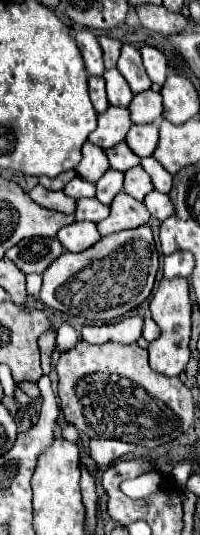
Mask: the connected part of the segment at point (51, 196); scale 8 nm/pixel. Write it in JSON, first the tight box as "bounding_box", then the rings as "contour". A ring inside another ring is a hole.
{"bounding_box":[29,185,77,213],"contour":[[[35,185],[29,191],[29,195],[37,205],[51,211],[59,211],[59,213],[73,213],[77,205],[77,201],[67,197],[63,191],[47,191],[43,185]]]}

